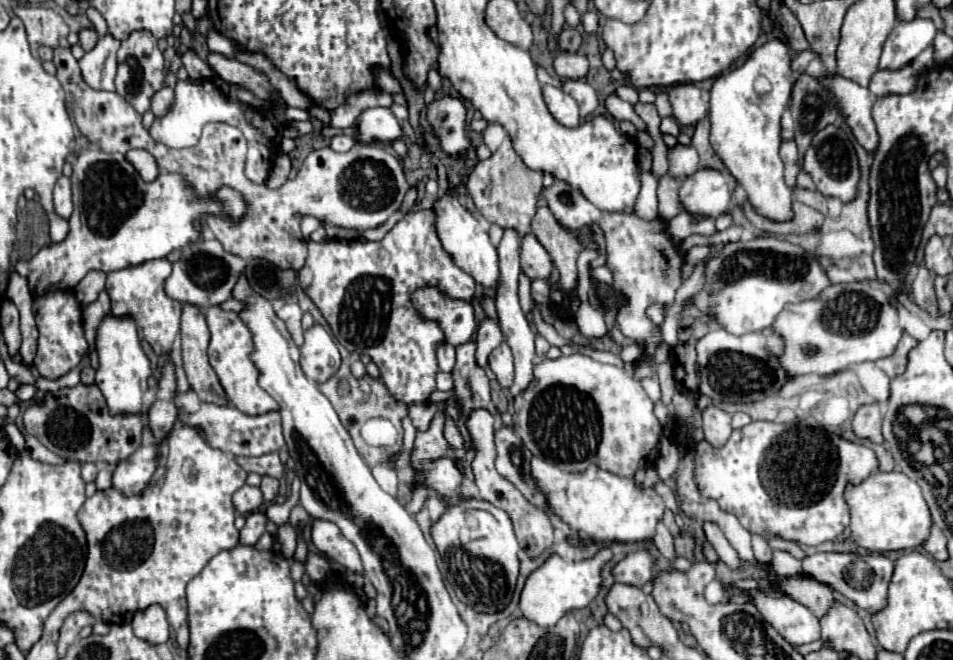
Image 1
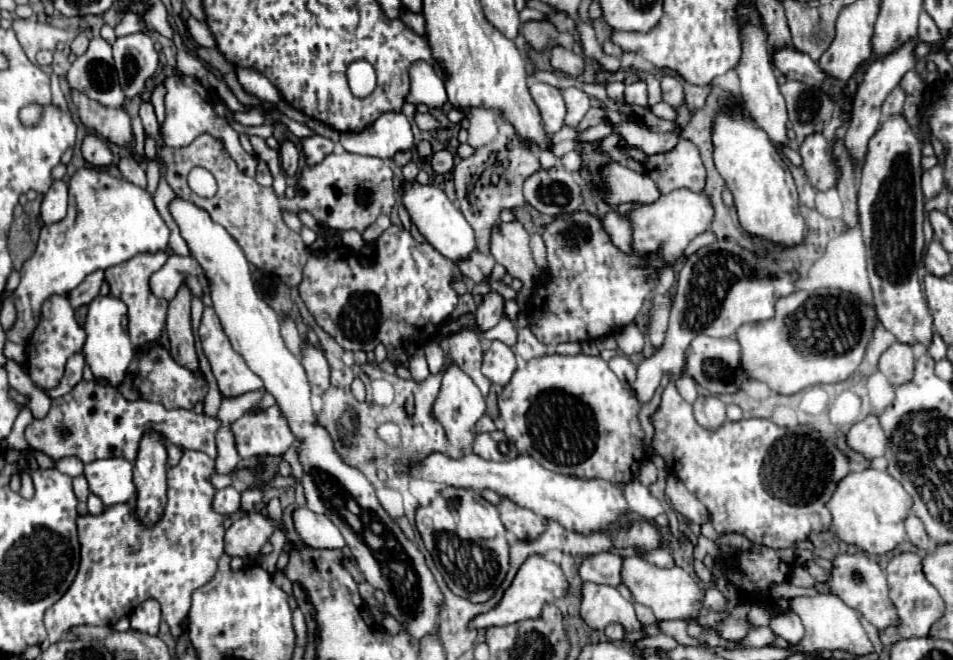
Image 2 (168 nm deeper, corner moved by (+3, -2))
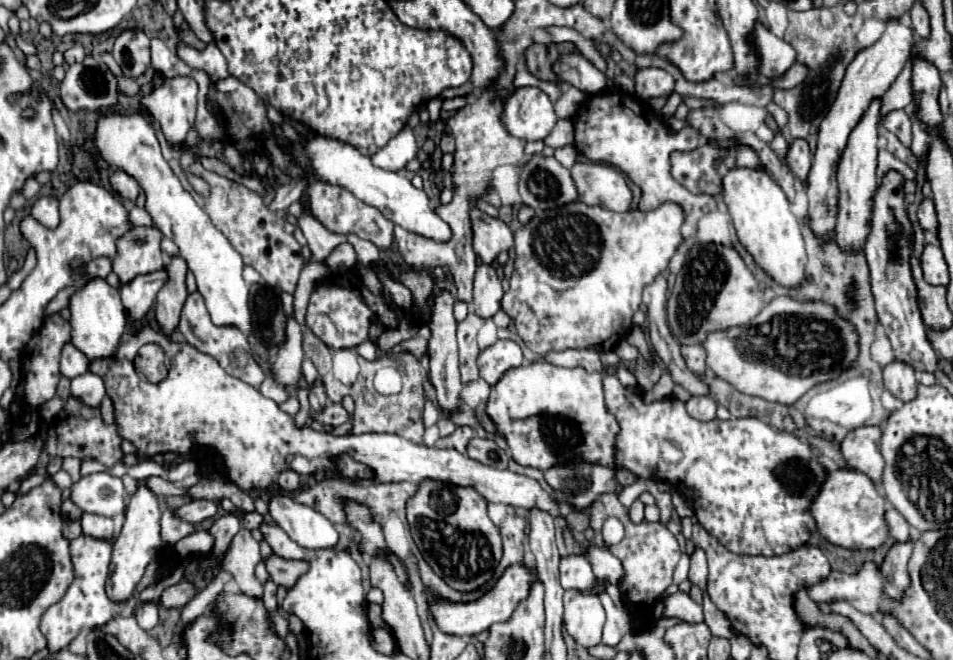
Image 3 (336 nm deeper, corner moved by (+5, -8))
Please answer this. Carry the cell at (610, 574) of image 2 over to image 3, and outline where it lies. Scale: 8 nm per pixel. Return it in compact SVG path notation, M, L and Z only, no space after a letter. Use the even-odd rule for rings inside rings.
M567 556L561 558L561 586L575 588L575 590L591 590L597 586L597 578L591 570L591 564L587 562L585 556Z

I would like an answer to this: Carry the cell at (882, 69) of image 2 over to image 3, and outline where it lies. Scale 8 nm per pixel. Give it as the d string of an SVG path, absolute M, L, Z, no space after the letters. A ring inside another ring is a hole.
M875 98L859 124L853 128L849 142L843 150L837 170L839 184L839 200L837 200L837 228L835 238L841 248L857 250L867 234L869 234L869 218L871 218L871 198L877 188L877 130L881 124L881 100Z

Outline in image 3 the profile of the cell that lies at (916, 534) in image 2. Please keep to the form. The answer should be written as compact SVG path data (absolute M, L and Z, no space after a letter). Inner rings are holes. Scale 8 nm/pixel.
M887 510L885 520L889 524L889 534L897 542L909 542L911 540L911 536L909 536L909 524L907 524L907 520L897 510Z

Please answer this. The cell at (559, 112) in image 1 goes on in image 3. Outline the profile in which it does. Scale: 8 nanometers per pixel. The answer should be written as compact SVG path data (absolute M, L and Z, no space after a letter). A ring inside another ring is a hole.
M535 86L517 88L503 106L505 128L523 140L545 140L557 120L553 102Z

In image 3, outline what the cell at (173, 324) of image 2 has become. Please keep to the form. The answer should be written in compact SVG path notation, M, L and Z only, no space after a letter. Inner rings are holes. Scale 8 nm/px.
M175 256L171 264L167 266L169 272L169 282L159 290L157 294L157 322L167 338L173 336L173 332L179 326L179 316L187 300L187 288L185 288L185 274L187 274L187 264L183 258Z

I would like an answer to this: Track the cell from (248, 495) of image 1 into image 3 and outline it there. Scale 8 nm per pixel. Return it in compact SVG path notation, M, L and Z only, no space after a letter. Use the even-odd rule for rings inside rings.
M193 500L191 504L185 504L181 508L177 508L177 516L191 522L191 524L199 524L207 518L215 518L219 510L217 502L211 500Z

